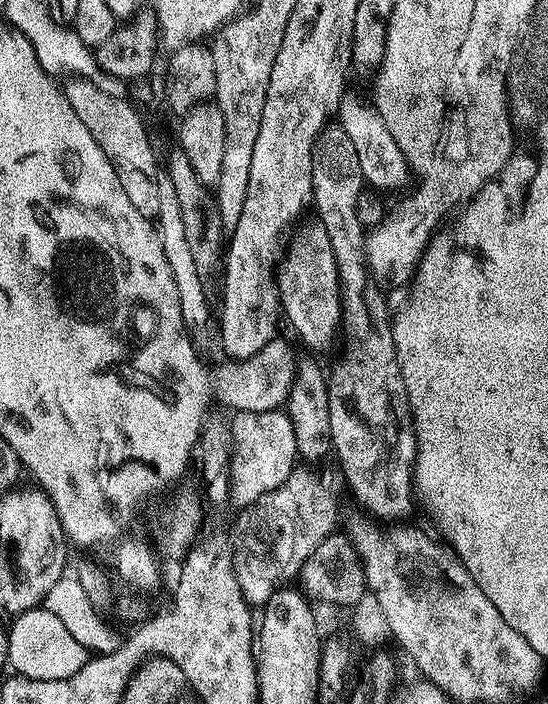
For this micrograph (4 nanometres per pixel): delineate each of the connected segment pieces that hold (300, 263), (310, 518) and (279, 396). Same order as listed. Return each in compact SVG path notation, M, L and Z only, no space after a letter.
M319 222L311 223L291 237L278 265L276 285L280 290L280 306L286 324L296 331L297 338L306 347L320 352L330 347L336 335L339 337L342 332L340 279L326 230Z
M297 466L292 469L292 476L278 490L266 494L244 511L239 513L236 529L231 529L232 561L238 574L238 586L244 595L244 601L249 606L263 606L278 589L291 585L299 577L302 566L314 550L327 536L337 531L336 523L340 516L336 513L336 504L328 497L328 492L316 481L311 467Z
M277 336L248 359L225 361L214 374L214 392L226 407L237 413L277 411L287 403L297 367L298 355L291 344L282 336Z

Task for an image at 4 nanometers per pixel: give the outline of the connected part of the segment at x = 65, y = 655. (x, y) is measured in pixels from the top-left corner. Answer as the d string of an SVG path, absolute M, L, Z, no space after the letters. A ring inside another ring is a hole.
M43 606L20 613L8 628L8 664L17 676L42 682L70 678L86 666L90 652L66 630L61 619Z

